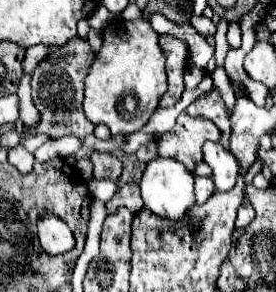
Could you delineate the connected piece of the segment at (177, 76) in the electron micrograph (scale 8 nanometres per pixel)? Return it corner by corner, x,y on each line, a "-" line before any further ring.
160,34
160,46
166,54
166,72
168,72
168,90
166,94
160,98
160,108
168,108
174,106
182,92
184,92
184,72
188,68
188,44
176,36
170,34

